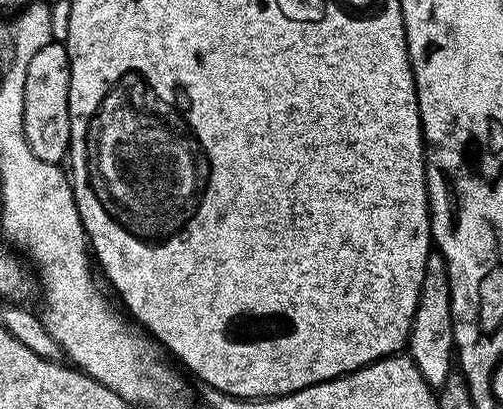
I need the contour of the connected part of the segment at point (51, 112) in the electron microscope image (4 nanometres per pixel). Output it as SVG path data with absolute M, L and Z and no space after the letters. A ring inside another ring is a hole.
M44 42L35 50L24 75L25 92L22 129L26 142L37 159L60 164L70 150L73 134L68 115L68 93L73 84L73 66L69 63L66 44Z

